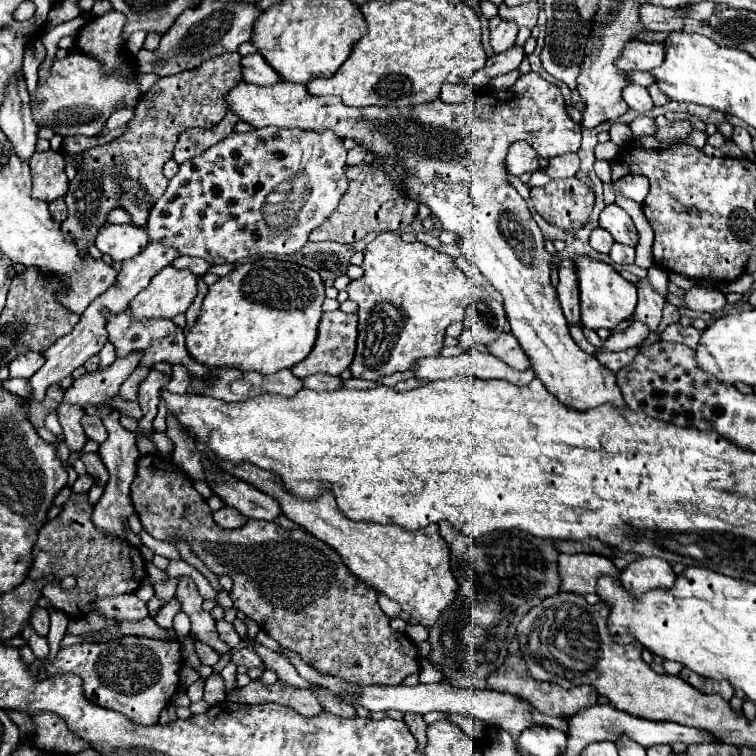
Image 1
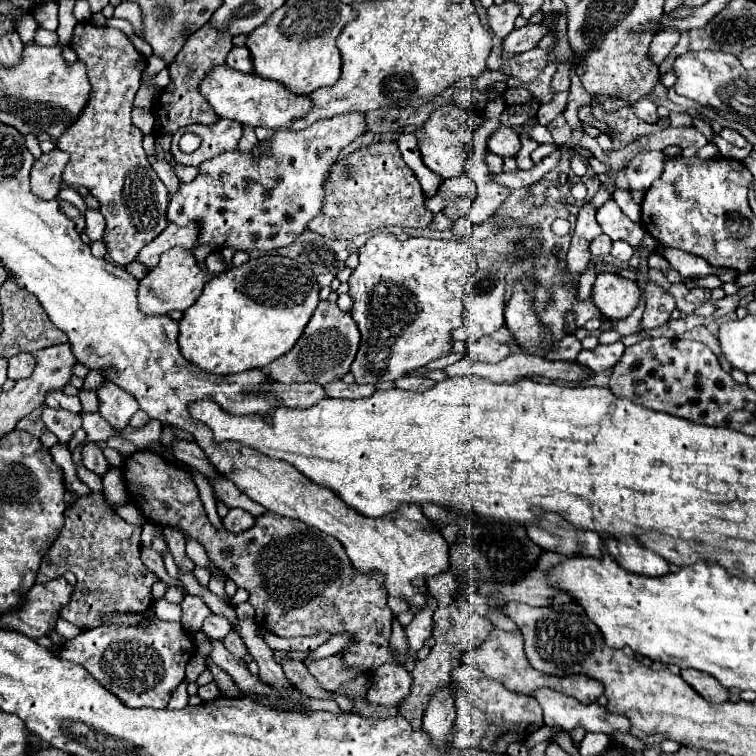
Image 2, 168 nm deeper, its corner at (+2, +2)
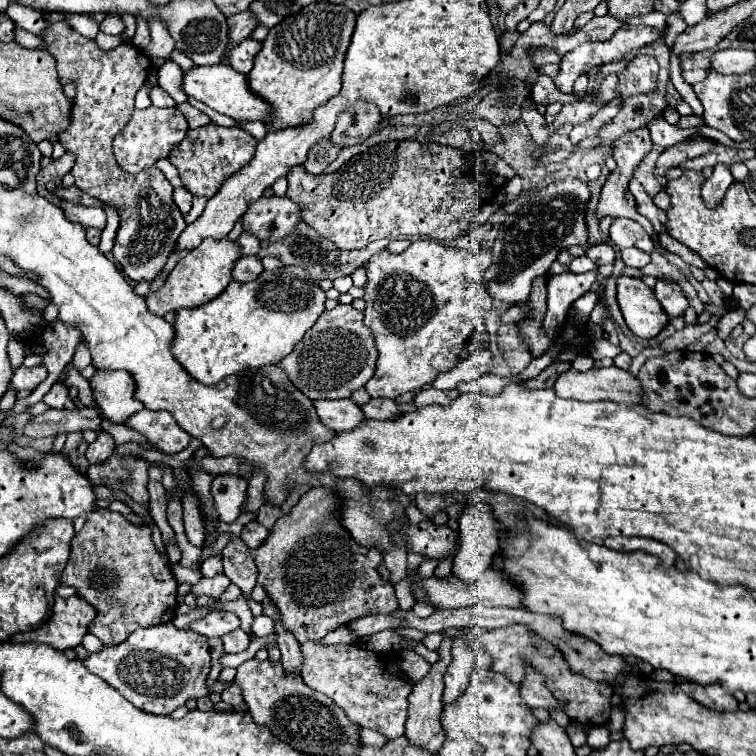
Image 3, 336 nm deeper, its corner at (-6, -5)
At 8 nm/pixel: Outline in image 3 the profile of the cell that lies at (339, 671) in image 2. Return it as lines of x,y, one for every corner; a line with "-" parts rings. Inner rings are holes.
306,642
302,648
320,648
304,656
302,680
312,690
332,698
358,726
376,730
386,738
398,738
404,734
408,708
406,698
412,692
412,680
402,674
396,654
376,654
358,646
322,648
318,642

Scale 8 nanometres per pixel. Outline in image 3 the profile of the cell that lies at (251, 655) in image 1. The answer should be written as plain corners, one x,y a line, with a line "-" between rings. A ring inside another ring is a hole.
238,628
238,630
234,630
232,634
226,634
226,636
222,638
222,642
224,642
224,650
226,650
226,652
244,652
244,650
248,648
248,644
250,644
250,636
244,634
244,632

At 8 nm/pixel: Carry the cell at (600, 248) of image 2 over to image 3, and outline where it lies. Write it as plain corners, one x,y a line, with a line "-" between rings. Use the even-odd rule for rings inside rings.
596,244
596,246
592,246
592,248
586,252
586,256
588,256
590,260
594,260
598,266
614,264
614,260
616,260
616,252
614,252
614,248
612,248
610,244

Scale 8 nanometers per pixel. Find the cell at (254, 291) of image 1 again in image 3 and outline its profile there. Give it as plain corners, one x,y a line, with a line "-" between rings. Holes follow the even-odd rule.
282,266
276,270
264,270
256,280
240,284
230,282
228,288
204,308
192,308
192,310
178,310
176,312
176,336
172,344
172,352
176,360
186,368
186,372
196,378
202,384
216,384
224,380
226,376
232,376
242,370
262,368
270,364
278,364
284,356
288,356
294,346
302,340
308,328
314,326
318,316
324,312
326,294
314,282
304,268
298,266

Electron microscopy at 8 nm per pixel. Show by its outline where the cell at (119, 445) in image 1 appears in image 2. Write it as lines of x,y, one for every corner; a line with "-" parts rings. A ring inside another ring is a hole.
104,381
104,385
98,387
98,401
100,409
98,413
114,427
114,429
124,429
130,421
130,417
140,409
136,399
128,395
128,391
116,387
112,381

